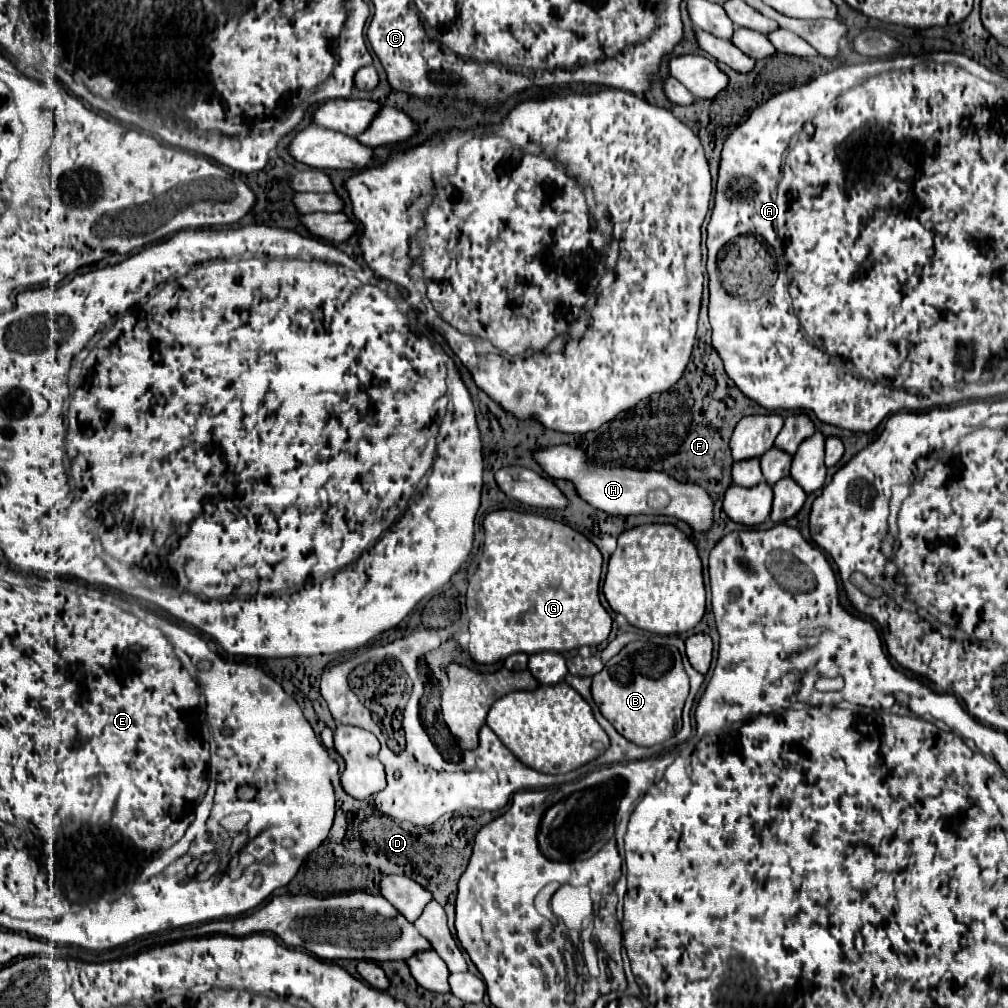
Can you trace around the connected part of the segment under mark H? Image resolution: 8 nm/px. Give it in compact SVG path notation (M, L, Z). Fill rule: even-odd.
M558 445L534 453L536 461L552 479L568 479L574 483L578 495L592 507L610 515L668 515L686 521L696 531L706 531L712 525L712 499L692 483L678 483L660 471L640 471L630 467L602 467L588 465L588 457L578 447Z

